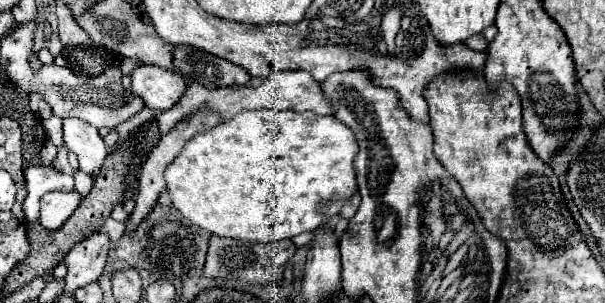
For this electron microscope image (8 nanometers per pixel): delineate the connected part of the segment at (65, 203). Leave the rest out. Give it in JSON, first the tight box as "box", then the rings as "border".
{"box":[40,191,82,229],"border":[[[50,191],[42,197],[42,211],[40,211],[40,223],[46,229],[58,229],[66,223],[66,219],[74,213],[74,209],[80,205],[82,195],[72,191]]]}

